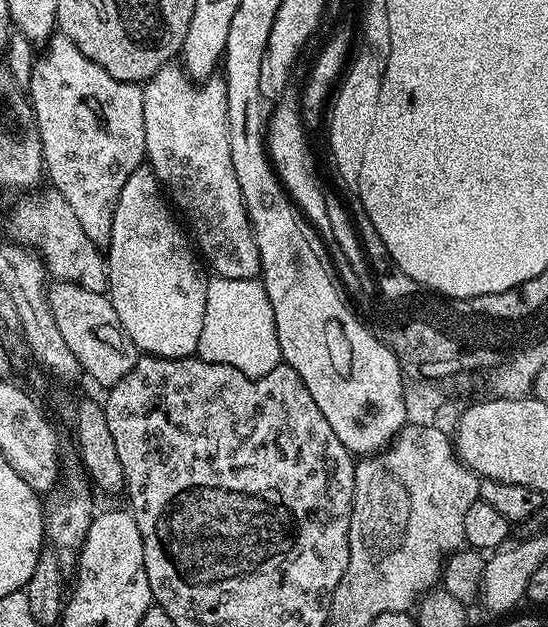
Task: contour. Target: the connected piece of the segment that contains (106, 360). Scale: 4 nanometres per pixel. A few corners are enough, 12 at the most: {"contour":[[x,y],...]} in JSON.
{"contour":[[55,280],[53,322],[109,389],[139,361],[102,292]]}

